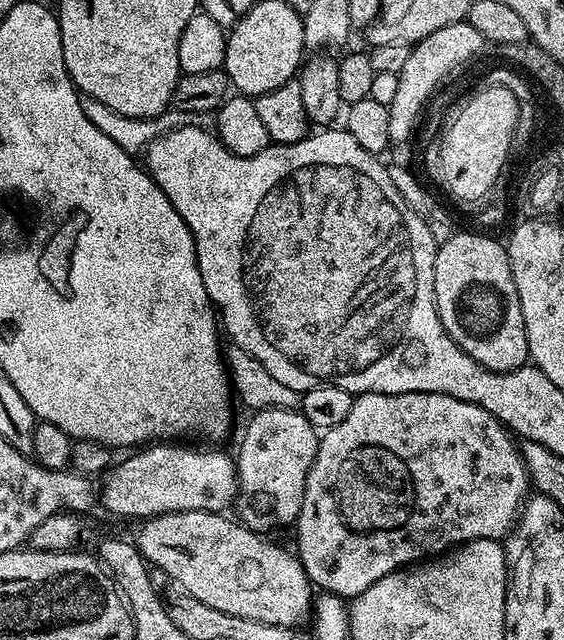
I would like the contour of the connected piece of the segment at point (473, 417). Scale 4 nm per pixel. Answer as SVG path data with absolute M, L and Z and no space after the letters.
M362 392L354 399L351 414L347 414L347 418L339 422L339 426L324 429L323 435L317 441L315 462L307 474L307 486L303 490L303 506L299 510L295 525L295 531L297 531L295 555L301 560L302 568L306 571L306 576L314 589L330 596L352 598L363 594L367 586L375 586L379 578L399 568L444 553L458 544L467 543L468 540L504 541L530 492L529 472L521 457L518 441L504 424L478 404L463 402L459 398L451 398L447 394L434 392L408 392L407 394Z

